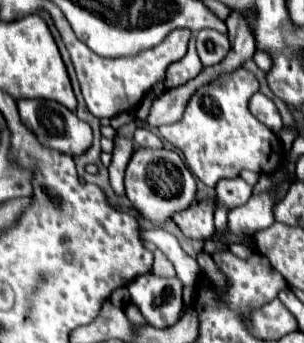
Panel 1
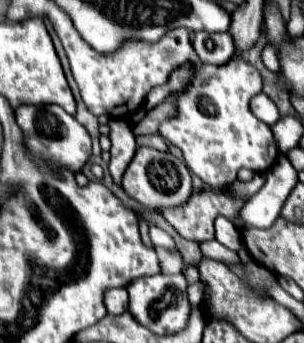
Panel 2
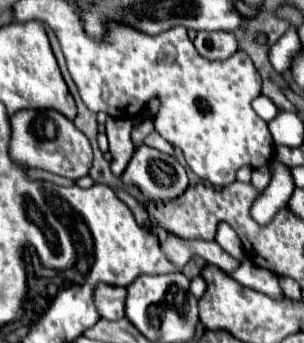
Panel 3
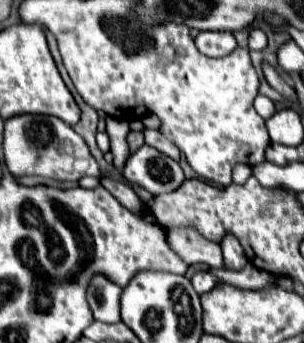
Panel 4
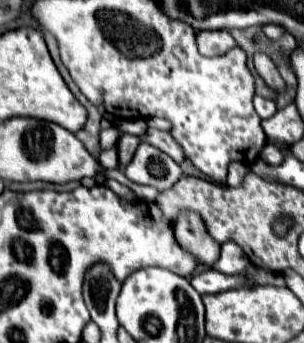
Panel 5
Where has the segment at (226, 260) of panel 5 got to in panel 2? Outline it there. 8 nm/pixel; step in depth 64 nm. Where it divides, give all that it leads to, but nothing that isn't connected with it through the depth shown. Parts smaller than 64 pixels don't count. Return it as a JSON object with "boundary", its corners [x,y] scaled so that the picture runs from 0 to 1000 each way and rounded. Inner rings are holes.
{"boundary":[[[737,630],[711,636],[711,700],[770,735],[783,735],[796,723],[789,676],[770,665],[770,653],[757,641],[737,641]]]}

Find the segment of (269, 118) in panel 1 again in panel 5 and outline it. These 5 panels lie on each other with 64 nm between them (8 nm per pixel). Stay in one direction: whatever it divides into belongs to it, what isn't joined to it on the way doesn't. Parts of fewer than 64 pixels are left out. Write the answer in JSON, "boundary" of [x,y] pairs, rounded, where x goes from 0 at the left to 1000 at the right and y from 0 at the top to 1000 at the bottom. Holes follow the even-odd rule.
{"boundary":[[[836,280],[836,315],[849,327],[855,344],[888,344],[908,327],[908,297],[888,286],[862,286],[862,280]]]}

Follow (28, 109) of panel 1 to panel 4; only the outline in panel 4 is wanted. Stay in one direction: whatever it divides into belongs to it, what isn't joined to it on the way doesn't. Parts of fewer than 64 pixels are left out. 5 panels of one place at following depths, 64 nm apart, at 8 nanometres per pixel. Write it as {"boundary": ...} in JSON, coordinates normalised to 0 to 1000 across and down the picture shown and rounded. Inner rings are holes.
{"boundary":[[[46,338],[39,350],[13,356],[13,408],[7,408],[13,478],[20,496],[46,519],[72,513],[145,513],[204,531],[243,531],[270,513],[336,519],[336,496],[322,472],[303,461],[283,414],[257,397],[237,367],[211,362],[178,338]]]}

